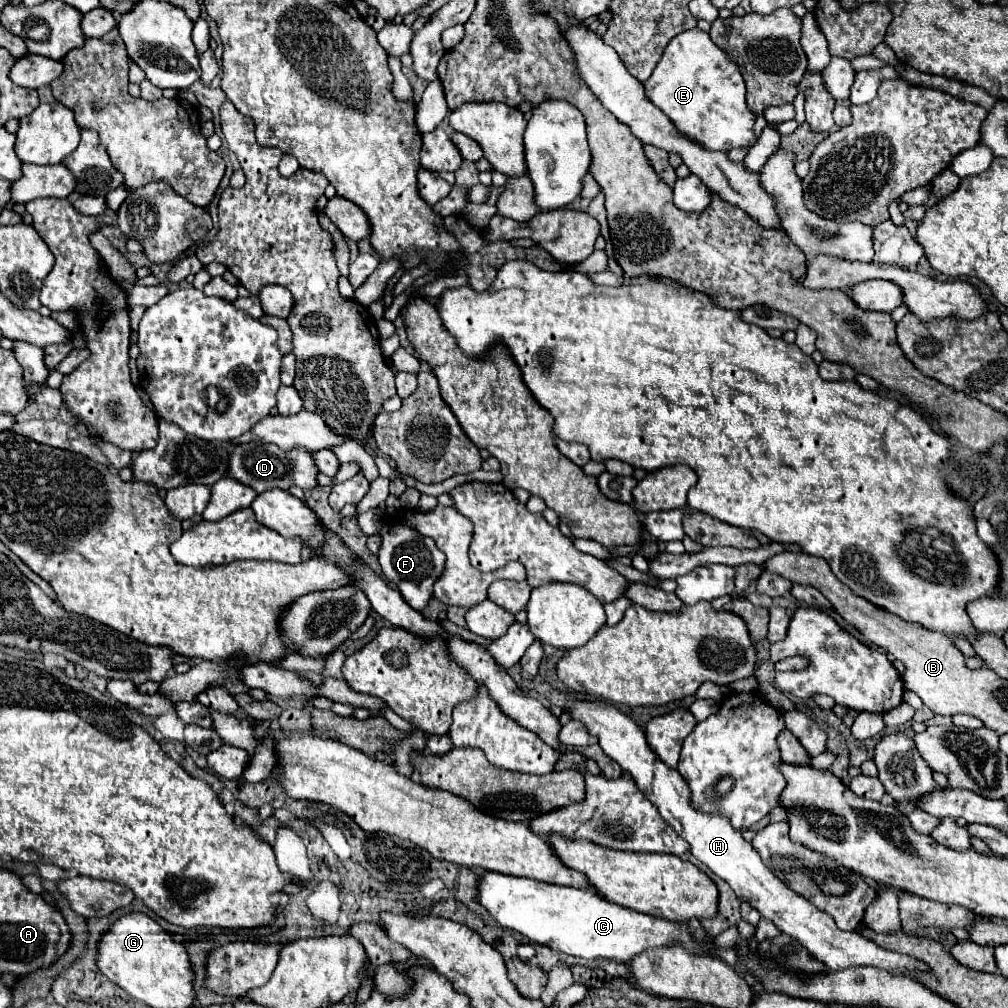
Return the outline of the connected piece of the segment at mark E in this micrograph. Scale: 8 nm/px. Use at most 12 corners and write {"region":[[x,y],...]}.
{"region":[[693,28],[643,82],[707,150],[753,146],[735,62]]}

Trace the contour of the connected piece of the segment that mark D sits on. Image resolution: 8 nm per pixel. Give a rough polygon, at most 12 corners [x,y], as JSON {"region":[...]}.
{"region":[[239,444],[229,476],[257,492],[317,486],[313,450]]}

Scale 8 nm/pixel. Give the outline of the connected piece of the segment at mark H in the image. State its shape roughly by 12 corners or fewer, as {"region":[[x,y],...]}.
{"region":[[569,702],[691,854],[829,970],[879,966],[881,948],[791,892],[725,816],[701,812],[643,728],[613,704]]}

